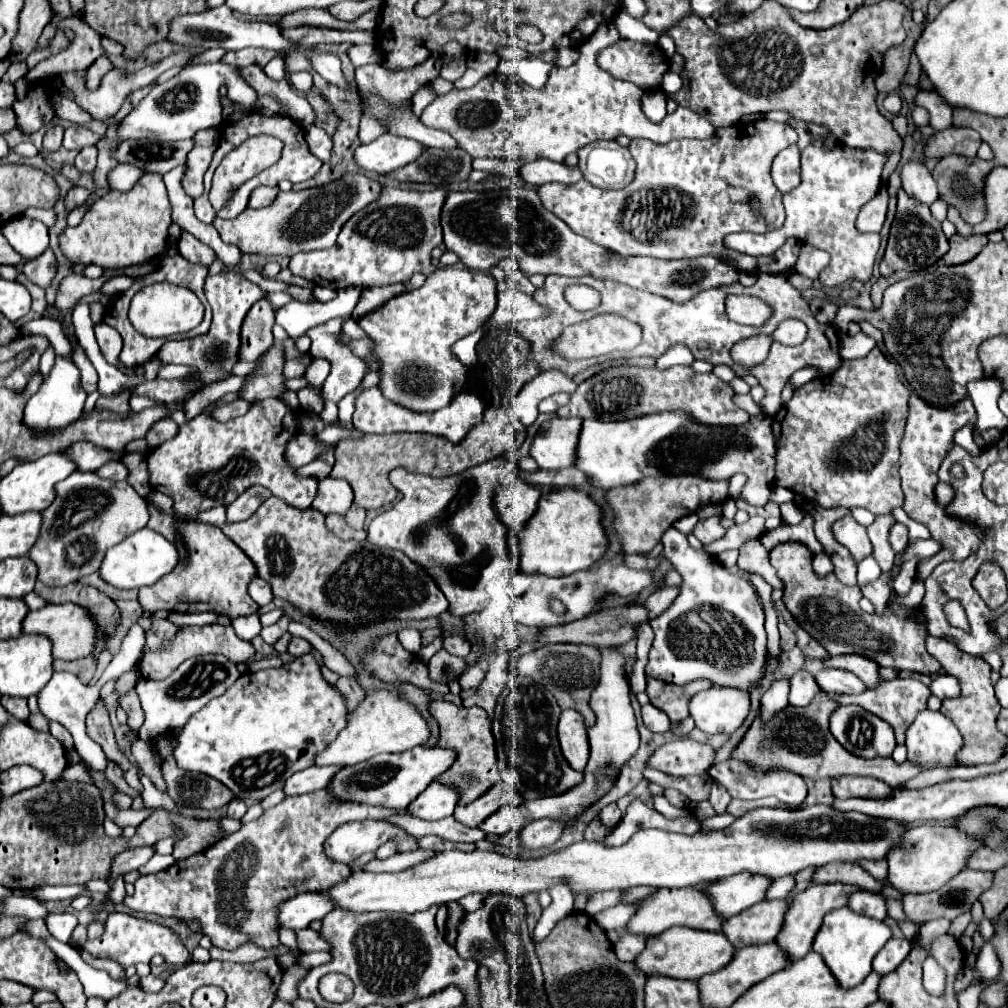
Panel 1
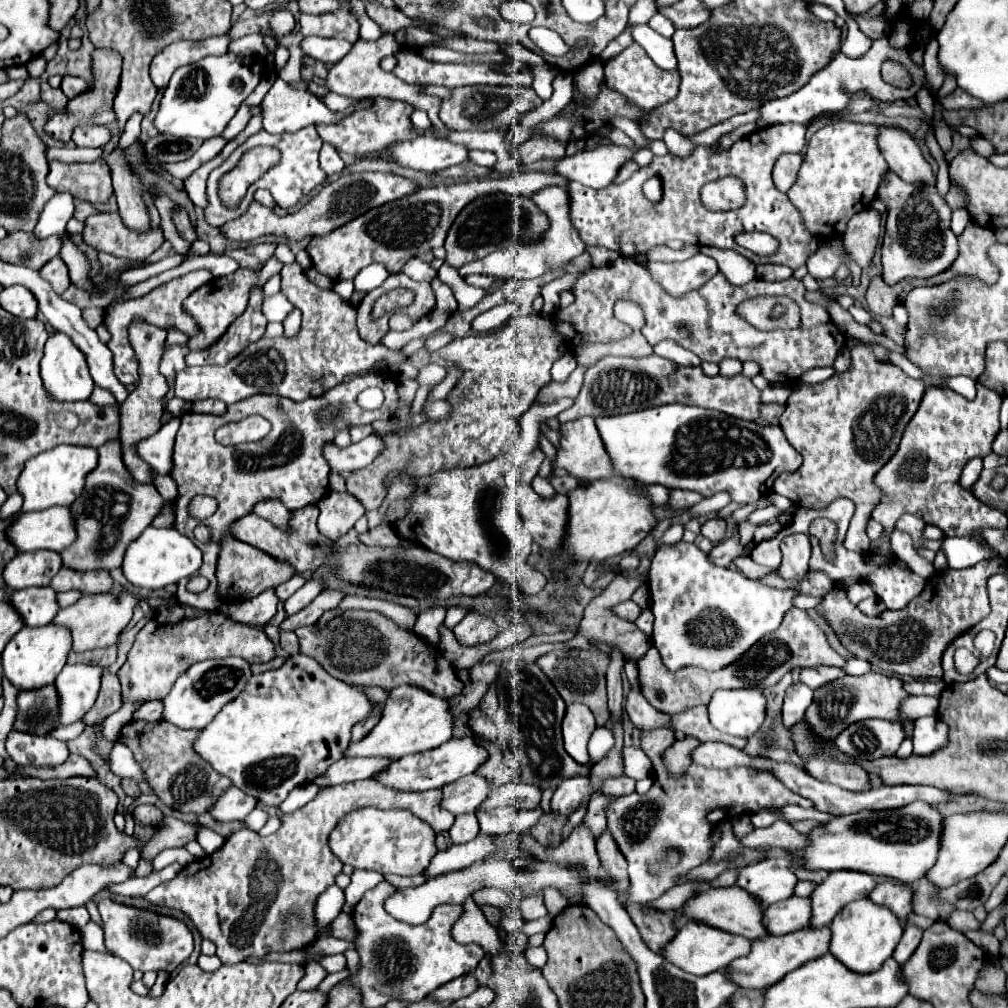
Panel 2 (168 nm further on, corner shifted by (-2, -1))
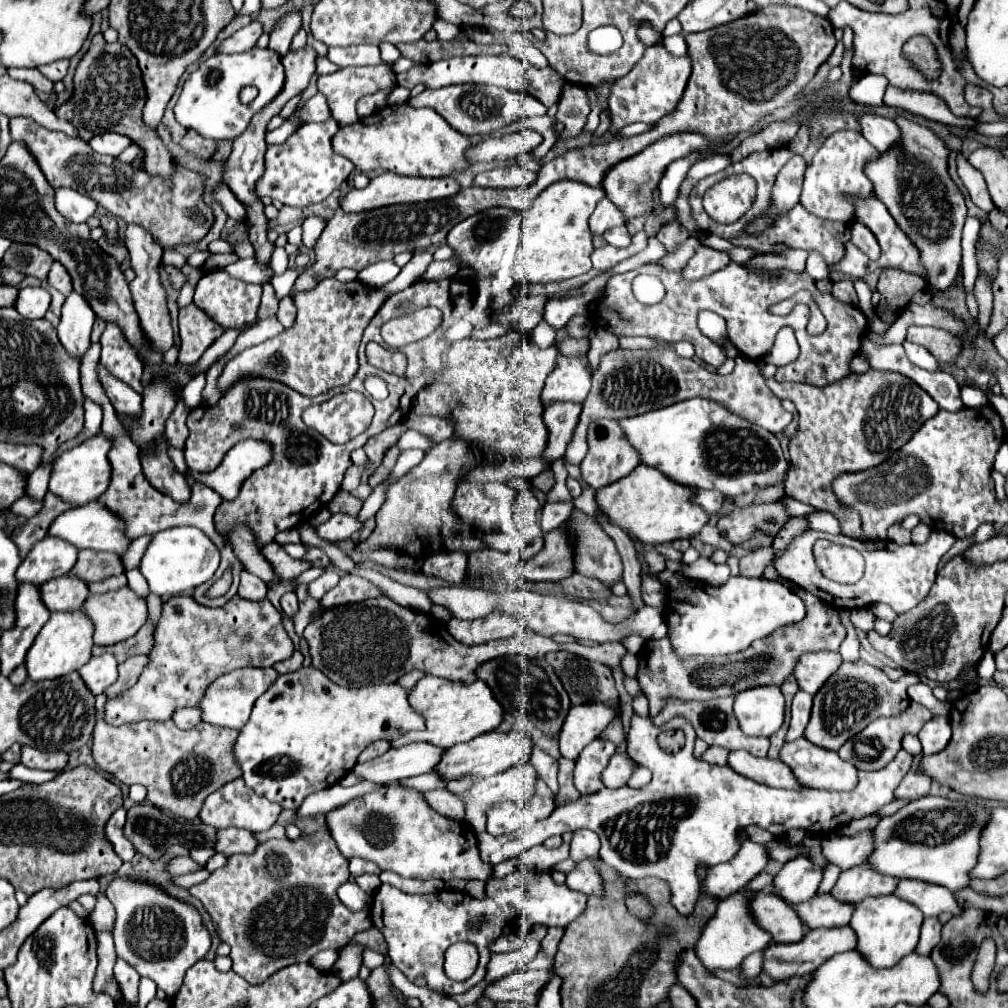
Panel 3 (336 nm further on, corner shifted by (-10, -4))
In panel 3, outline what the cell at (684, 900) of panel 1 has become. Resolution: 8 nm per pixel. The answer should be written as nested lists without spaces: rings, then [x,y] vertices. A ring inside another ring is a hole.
[[[756,893],[752,899],[752,911],[756,921],[772,935],[776,943],[794,943],[804,935],[804,923],[798,919],[794,905],[786,903],[778,895]]]

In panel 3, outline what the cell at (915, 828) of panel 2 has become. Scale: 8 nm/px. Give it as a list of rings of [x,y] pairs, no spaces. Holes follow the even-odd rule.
[[[932,795],[920,797],[898,813],[882,817],[874,829],[876,851],[870,855],[868,863],[884,875],[922,879],[956,893],[970,883],[970,871],[974,869],[970,861],[978,859],[980,833],[982,827],[986,827],[986,819],[990,819],[990,811],[982,803],[952,801]]]

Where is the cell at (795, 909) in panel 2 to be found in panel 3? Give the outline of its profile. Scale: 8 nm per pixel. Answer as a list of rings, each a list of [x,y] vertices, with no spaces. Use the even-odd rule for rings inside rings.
[[[818,893],[814,899],[798,903],[796,909],[808,929],[848,925],[850,915],[854,913],[854,907],[850,907],[850,903],[838,903],[838,899],[834,899],[830,893]]]

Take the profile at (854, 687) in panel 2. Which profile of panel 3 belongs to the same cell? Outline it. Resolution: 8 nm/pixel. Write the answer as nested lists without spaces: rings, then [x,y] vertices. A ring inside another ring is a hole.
[[[862,659],[842,661],[838,671],[814,695],[812,717],[804,737],[818,747],[838,751],[842,743],[862,731],[870,721],[878,717],[894,717],[906,711],[910,705],[906,689],[916,681],[920,681],[920,677],[914,677],[912,673],[906,673],[898,681],[890,681],[882,669],[872,667]]]

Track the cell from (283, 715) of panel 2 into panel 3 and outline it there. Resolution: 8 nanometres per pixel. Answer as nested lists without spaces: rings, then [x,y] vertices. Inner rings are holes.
[[[300,667],[294,673],[280,675],[278,681],[256,701],[250,721],[240,729],[234,755],[242,767],[242,775],[248,787],[282,805],[284,809],[296,811],[308,795],[340,783],[356,765],[358,755],[370,743],[380,739],[390,743],[408,731],[422,727],[424,717],[412,709],[408,703],[408,689],[400,687],[398,683],[340,687],[322,675],[316,667]]]

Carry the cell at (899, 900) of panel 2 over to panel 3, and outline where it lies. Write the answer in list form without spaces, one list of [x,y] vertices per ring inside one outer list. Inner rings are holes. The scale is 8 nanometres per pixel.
[[[902,879],[898,883],[896,895],[914,903],[924,913],[924,917],[934,917],[944,911],[952,913],[953,916],[962,913],[952,891],[942,885],[934,885],[918,879]]]

